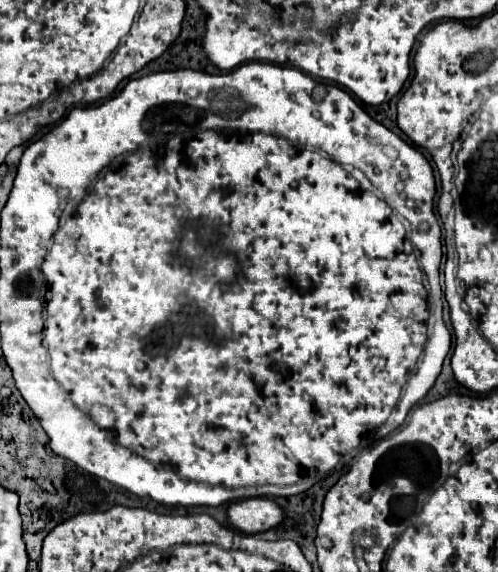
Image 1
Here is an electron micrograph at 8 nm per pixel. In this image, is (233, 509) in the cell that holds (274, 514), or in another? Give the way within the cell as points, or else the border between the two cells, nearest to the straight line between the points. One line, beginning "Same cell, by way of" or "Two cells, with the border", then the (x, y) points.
Same cell, by way of (260, 510)

